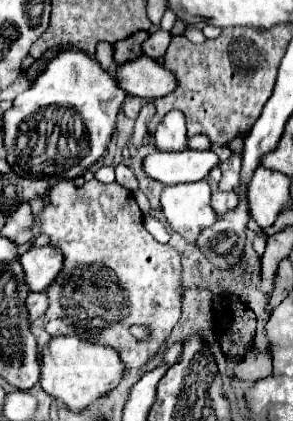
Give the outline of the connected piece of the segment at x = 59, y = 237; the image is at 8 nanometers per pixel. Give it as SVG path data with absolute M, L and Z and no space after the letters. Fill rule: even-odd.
M95 178L83 186L75 186L71 180L61 180L49 190L49 206L45 206L39 214L37 230L41 234L49 234L49 246L59 248L63 254L63 268L45 292L49 296L49 308L45 310L45 330L51 336L71 334L89 342L107 344L119 352L127 368L139 368L147 364L181 318L181 258L175 248L159 244L145 230L143 214L133 194L115 182L103 184ZM131 326L149 328L149 338L133 338L129 332Z

